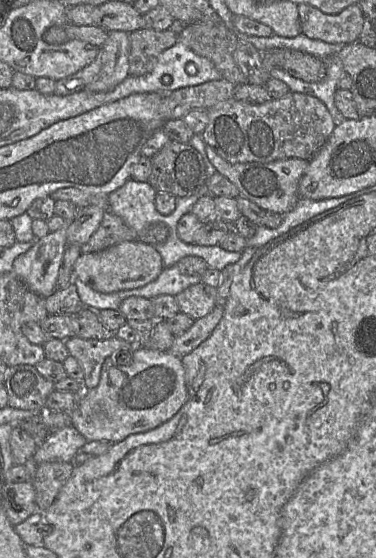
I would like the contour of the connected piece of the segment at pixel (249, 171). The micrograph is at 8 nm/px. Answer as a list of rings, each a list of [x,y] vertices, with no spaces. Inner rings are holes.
[[[209,145],[205,152],[219,174],[225,176],[239,190],[240,195],[258,205],[264,211],[285,215],[299,201],[299,182],[309,166],[309,160],[289,158],[268,163],[251,162],[231,164],[221,158]]]

